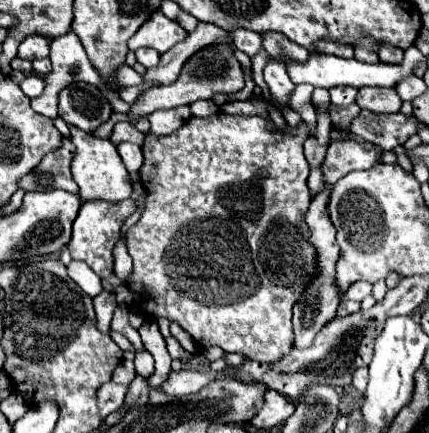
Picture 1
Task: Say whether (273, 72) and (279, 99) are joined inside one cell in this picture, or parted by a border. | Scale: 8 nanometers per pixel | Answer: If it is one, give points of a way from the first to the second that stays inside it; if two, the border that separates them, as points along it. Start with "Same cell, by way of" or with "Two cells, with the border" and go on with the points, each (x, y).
Same cell, by way of (287, 87)

